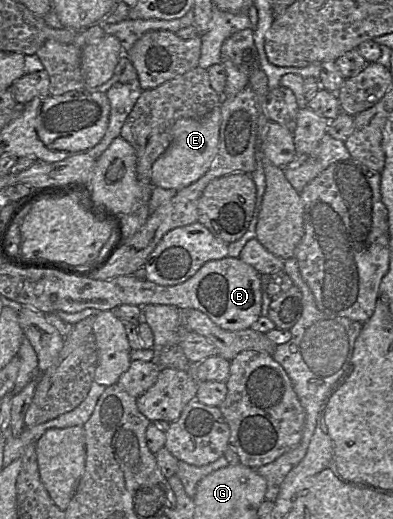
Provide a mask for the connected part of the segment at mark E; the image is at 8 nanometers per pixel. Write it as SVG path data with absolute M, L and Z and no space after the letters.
M216 106L198 120L191 118L177 120L171 129L172 141L169 147L152 165L152 184L179 191L201 178L210 169L218 153L220 123L220 106Z

